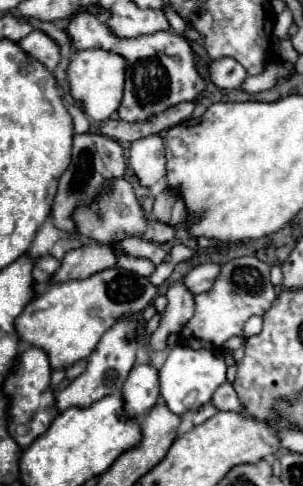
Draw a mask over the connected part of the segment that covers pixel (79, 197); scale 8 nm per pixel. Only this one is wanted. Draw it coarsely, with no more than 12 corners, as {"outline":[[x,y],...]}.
{"outline":[[73,137],[71,163],[51,211],[71,235],[75,207],[99,195],[105,179],[125,175],[115,139]]}

